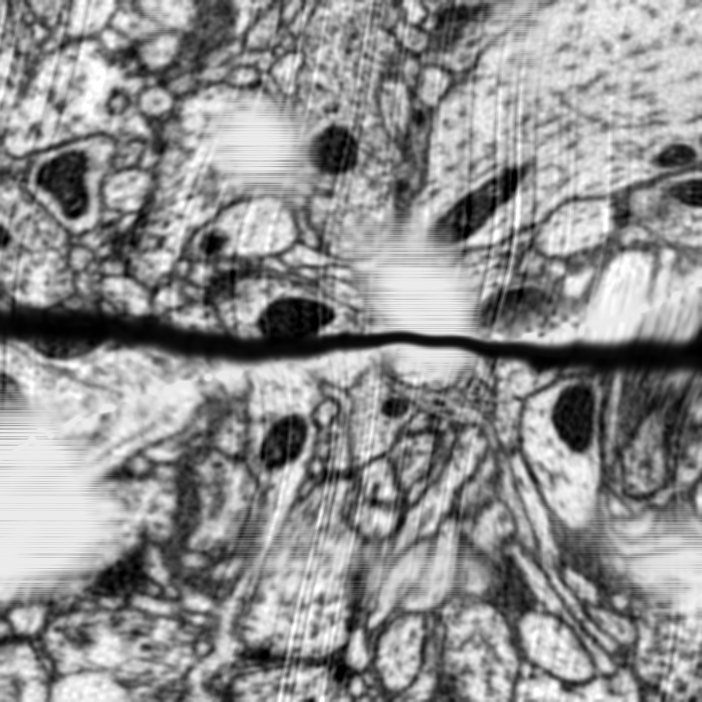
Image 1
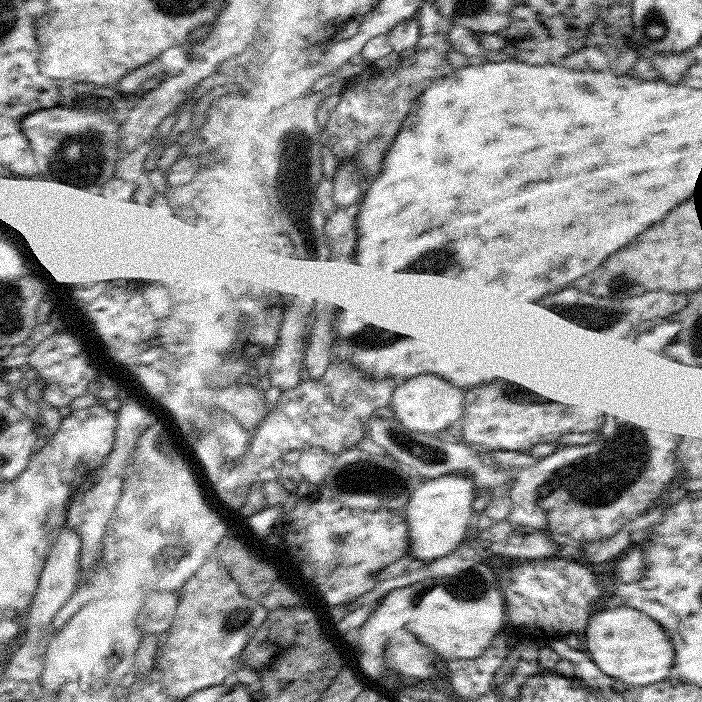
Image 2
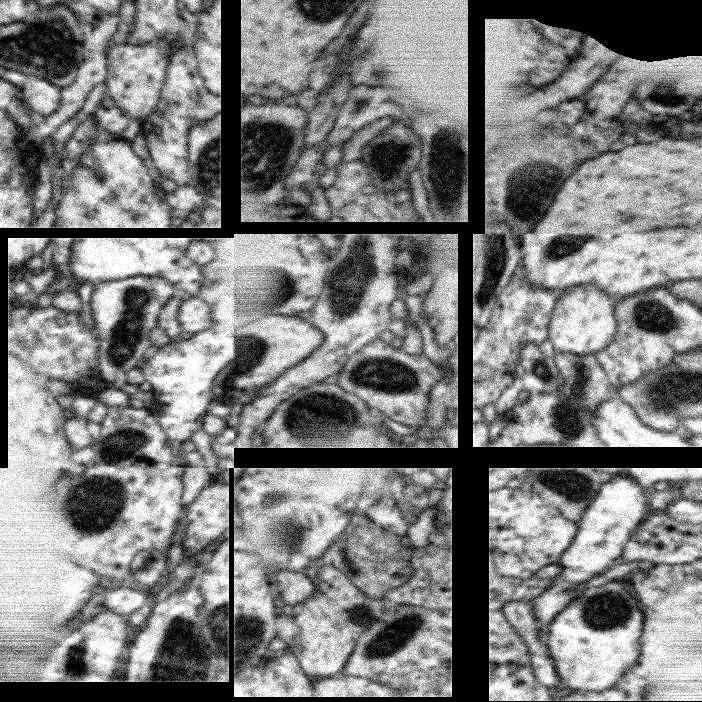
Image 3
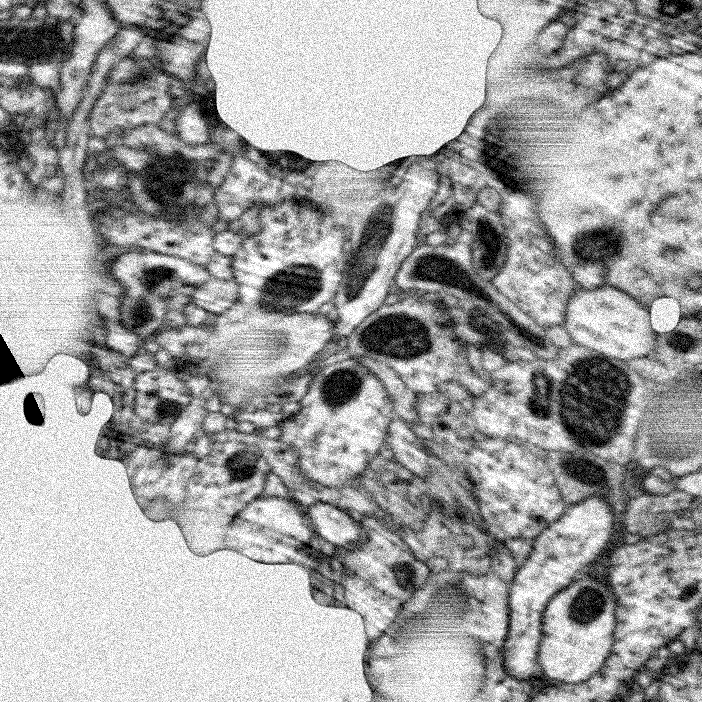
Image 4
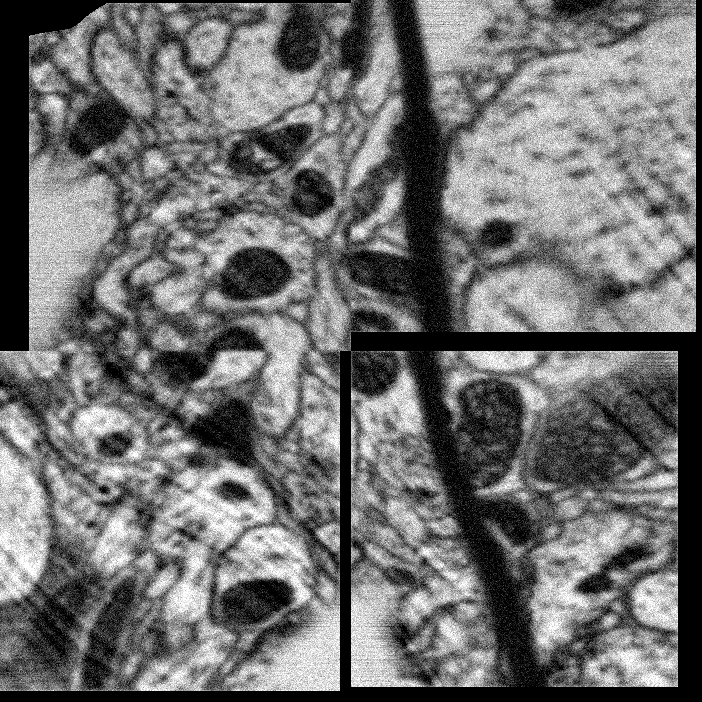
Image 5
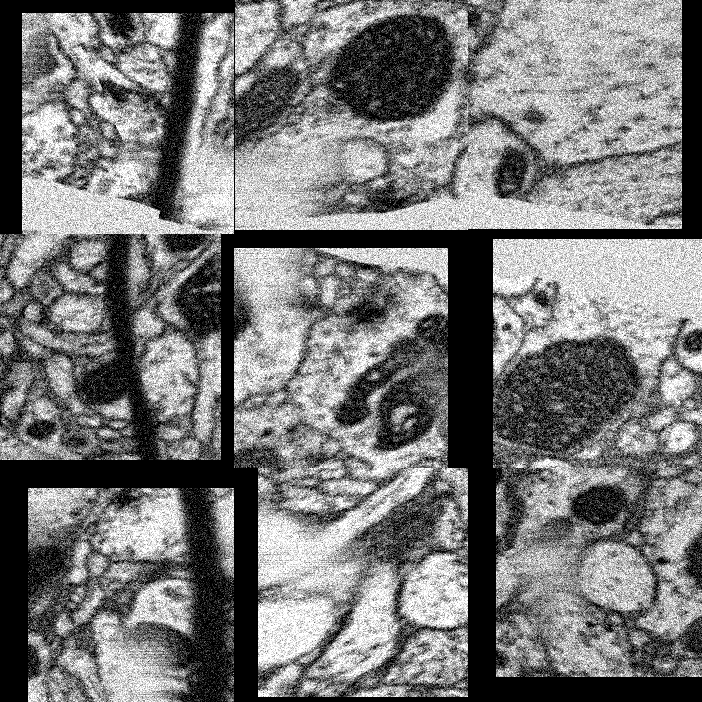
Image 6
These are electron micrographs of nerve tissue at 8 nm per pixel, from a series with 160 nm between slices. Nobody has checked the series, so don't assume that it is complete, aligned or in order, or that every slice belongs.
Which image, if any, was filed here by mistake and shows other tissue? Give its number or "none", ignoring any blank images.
none

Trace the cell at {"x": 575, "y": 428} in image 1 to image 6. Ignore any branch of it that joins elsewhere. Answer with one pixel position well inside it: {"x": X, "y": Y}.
{"x": 445, "y": 584}

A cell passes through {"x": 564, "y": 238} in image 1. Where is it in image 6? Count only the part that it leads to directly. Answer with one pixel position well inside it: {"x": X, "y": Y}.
{"x": 478, "y": 181}

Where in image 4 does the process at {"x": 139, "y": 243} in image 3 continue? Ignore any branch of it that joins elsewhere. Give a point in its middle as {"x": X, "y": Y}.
{"x": 184, "y": 234}

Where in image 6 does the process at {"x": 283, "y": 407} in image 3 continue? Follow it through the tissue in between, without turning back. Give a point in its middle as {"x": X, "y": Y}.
{"x": 166, "y": 386}

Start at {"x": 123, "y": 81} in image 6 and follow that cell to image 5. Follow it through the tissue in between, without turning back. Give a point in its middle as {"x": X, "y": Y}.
{"x": 157, "y": 162}

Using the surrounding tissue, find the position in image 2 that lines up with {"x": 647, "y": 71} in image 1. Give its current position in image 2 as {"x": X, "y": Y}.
{"x": 558, "y": 157}

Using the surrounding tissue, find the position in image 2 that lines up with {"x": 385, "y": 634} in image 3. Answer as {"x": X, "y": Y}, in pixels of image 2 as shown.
{"x": 272, "y": 628}

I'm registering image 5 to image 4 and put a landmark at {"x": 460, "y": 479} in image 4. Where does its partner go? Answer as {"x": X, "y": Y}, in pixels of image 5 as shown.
{"x": 435, "y": 511}

